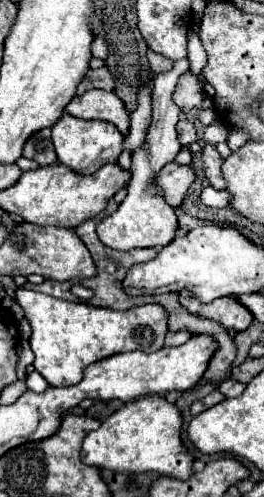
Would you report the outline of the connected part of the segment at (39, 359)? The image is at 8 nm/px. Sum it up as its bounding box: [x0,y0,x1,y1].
[16,288,168,386]

